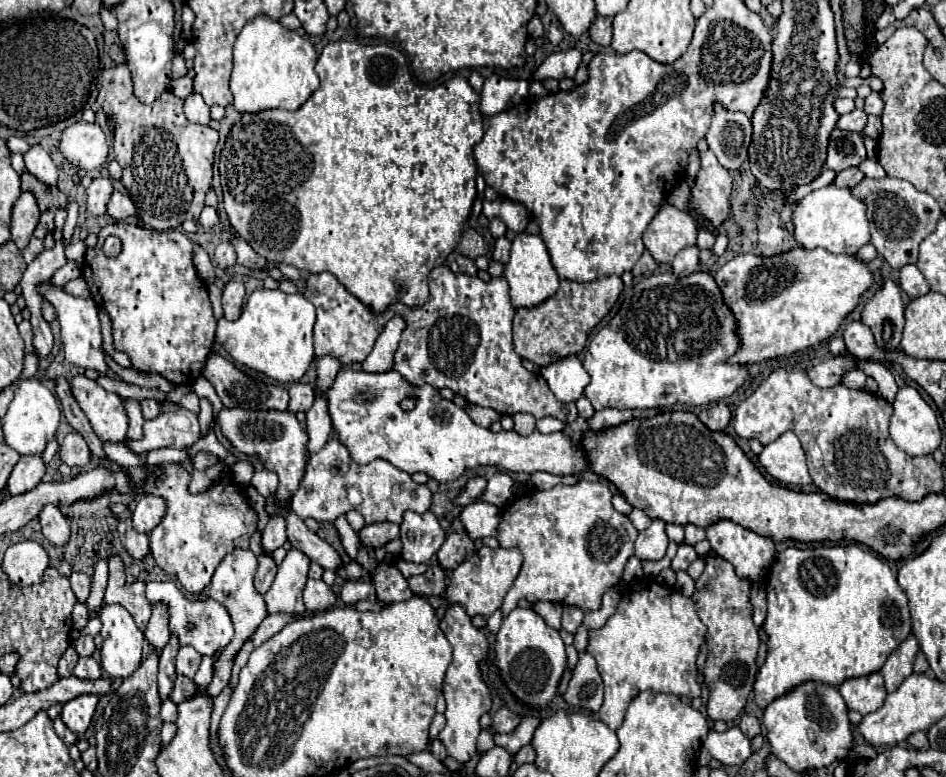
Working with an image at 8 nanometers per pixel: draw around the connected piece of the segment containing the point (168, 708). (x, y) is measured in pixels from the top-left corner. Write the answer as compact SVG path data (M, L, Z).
M165 700L161 706L161 720L163 722L175 722L177 720L177 706L171 700Z

